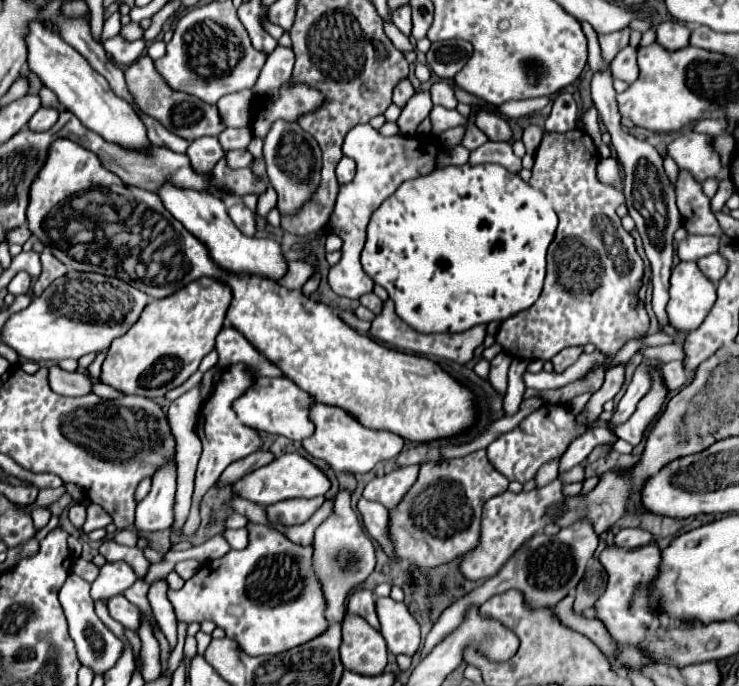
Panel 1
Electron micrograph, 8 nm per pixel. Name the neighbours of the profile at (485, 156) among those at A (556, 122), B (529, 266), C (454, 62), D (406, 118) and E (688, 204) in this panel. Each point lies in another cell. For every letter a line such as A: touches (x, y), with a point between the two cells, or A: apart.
A: apart
B: touches (496, 164)
C: apart
D: apart
E: apart

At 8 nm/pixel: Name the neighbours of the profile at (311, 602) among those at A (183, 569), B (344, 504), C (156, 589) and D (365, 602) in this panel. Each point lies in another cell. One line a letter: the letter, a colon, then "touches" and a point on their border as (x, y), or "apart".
A: touches (195, 572)
B: touches (321, 583)
C: touches (171, 604)
D: apart

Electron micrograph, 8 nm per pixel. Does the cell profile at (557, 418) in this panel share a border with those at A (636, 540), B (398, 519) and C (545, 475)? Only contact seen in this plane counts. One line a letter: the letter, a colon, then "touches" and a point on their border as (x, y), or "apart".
A: apart
B: touches (496, 467)
C: touches (543, 464)

